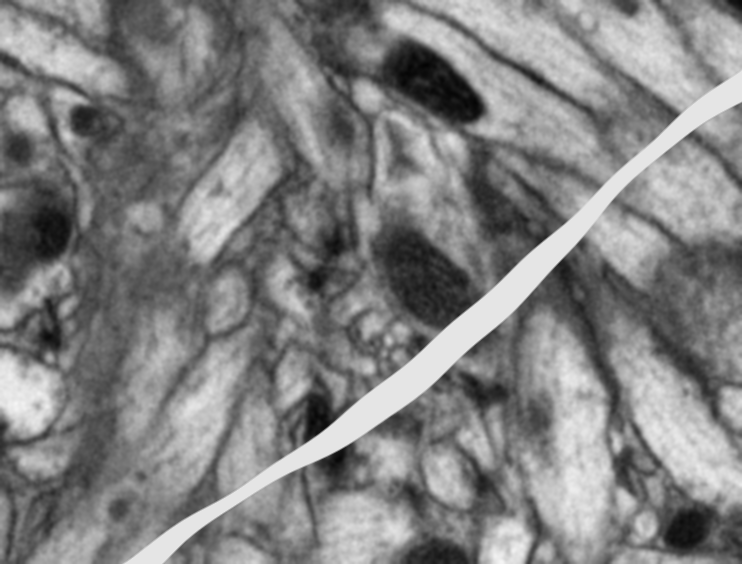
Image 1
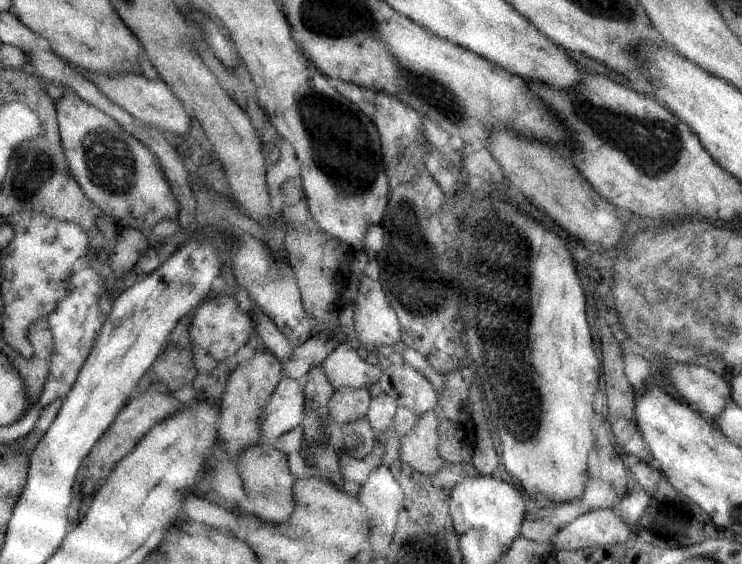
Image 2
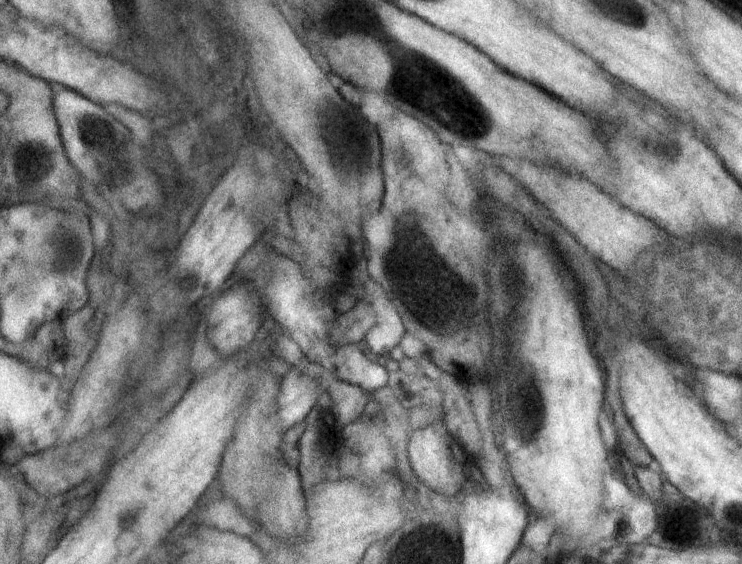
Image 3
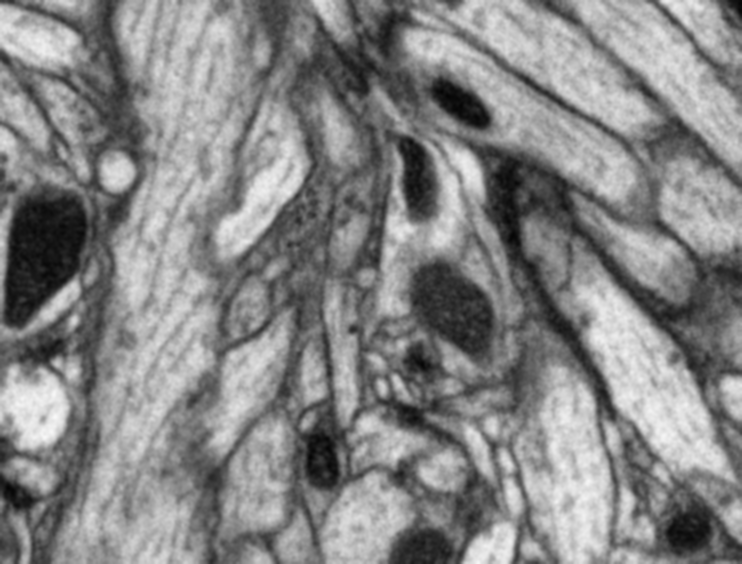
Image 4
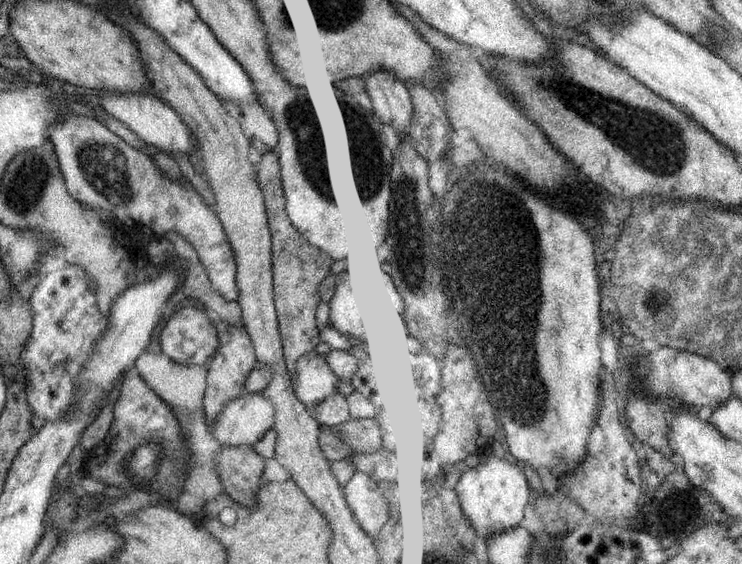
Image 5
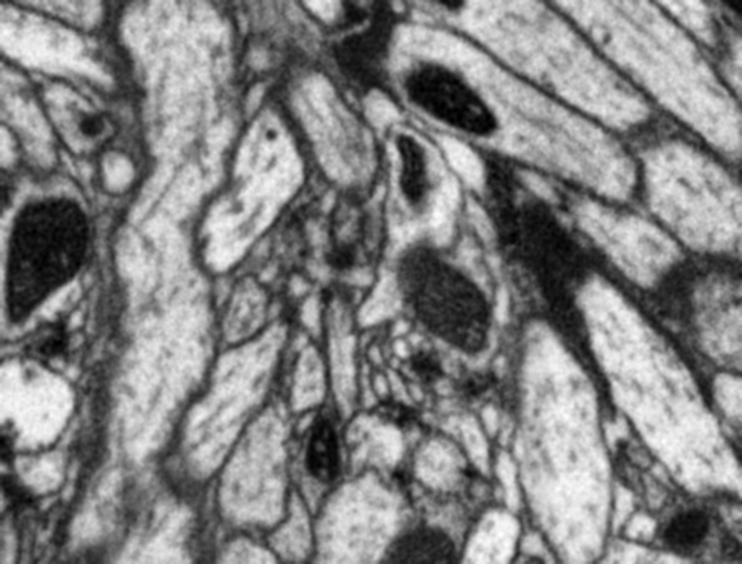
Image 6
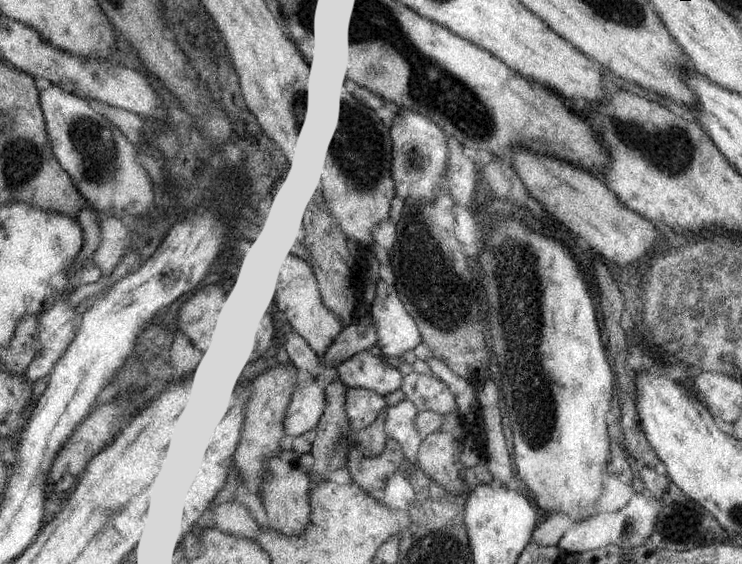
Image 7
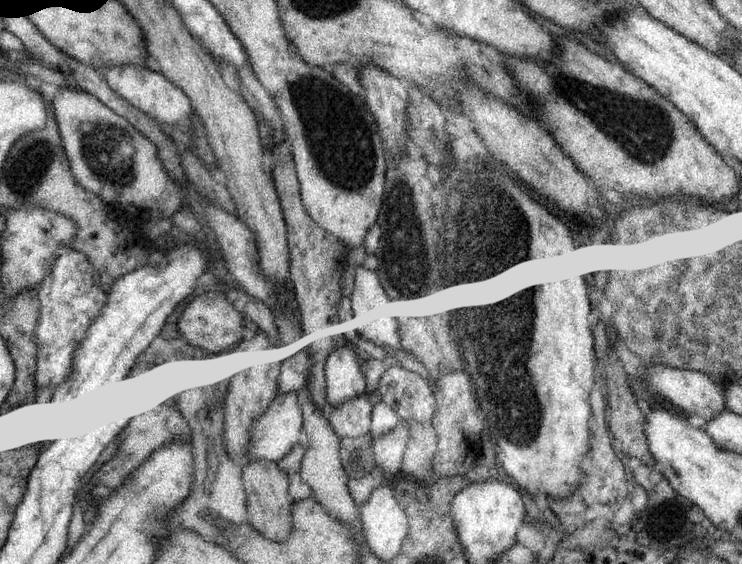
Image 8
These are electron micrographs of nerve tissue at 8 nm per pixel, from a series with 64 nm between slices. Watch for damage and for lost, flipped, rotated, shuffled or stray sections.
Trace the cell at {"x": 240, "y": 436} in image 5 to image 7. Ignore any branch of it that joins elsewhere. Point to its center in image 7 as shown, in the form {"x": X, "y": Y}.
{"x": 309, "y": 403}

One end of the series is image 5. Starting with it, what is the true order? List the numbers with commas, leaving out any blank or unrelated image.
5, 8, 2, 7, 3, 1, 6, 4

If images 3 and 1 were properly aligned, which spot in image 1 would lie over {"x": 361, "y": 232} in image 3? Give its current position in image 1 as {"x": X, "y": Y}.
{"x": 349, "y": 217}

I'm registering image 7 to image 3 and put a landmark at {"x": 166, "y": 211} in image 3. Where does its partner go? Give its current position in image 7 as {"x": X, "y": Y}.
{"x": 153, "y": 207}

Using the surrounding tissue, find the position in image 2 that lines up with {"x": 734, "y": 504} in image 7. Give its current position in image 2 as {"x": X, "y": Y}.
{"x": 729, "y": 502}

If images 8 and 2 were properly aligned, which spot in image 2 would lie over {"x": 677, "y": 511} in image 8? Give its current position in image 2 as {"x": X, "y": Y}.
{"x": 676, "y": 506}

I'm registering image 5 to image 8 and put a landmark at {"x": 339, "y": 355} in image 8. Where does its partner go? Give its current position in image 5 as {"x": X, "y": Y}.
{"x": 315, "y": 354}

